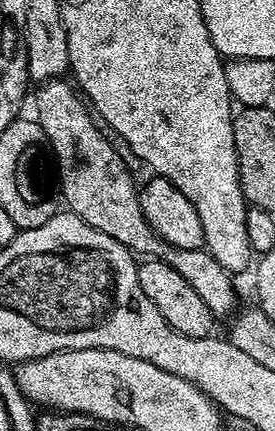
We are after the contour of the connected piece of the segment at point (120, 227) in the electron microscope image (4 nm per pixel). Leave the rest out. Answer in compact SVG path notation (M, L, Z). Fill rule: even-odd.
M57 78L39 85L40 93L36 96L34 116L35 119L40 121L42 130L48 139L48 147L58 173L58 192L66 205L67 211L74 213L78 218L82 218L82 222L94 226L94 230L102 230L102 234L110 234L110 238L114 238L114 242L126 246L129 252L137 257L165 260L171 268L178 270L178 274L182 274L182 278L186 278L186 282L190 282L190 286L194 286L194 291L202 297L202 302L206 302L206 306L211 310L213 317L231 317L238 308L236 288L232 285L233 273L224 269L208 253L207 248L203 247L198 250L175 248L167 244L148 225L142 214L138 183L136 184L137 177L128 169L126 162L122 162L122 158L118 158L114 146L110 146L110 142L106 142L106 138L102 138L102 130L98 126L94 126L94 115L86 103L85 97L71 83L68 85L66 81L67 79Z

